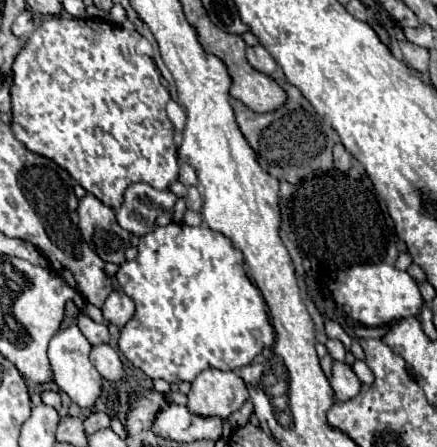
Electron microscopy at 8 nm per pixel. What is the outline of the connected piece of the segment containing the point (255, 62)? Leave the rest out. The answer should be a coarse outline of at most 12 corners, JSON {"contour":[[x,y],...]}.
{"contour":[[261,44],[247,50],[255,70],[271,76],[277,62]]}

